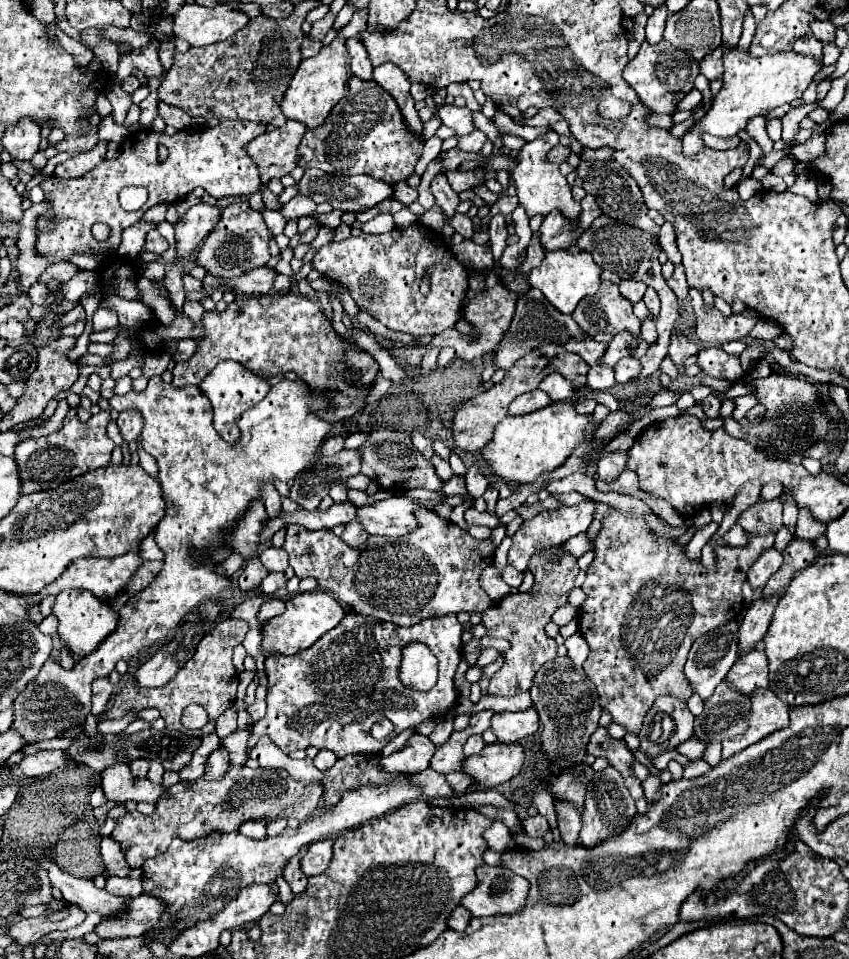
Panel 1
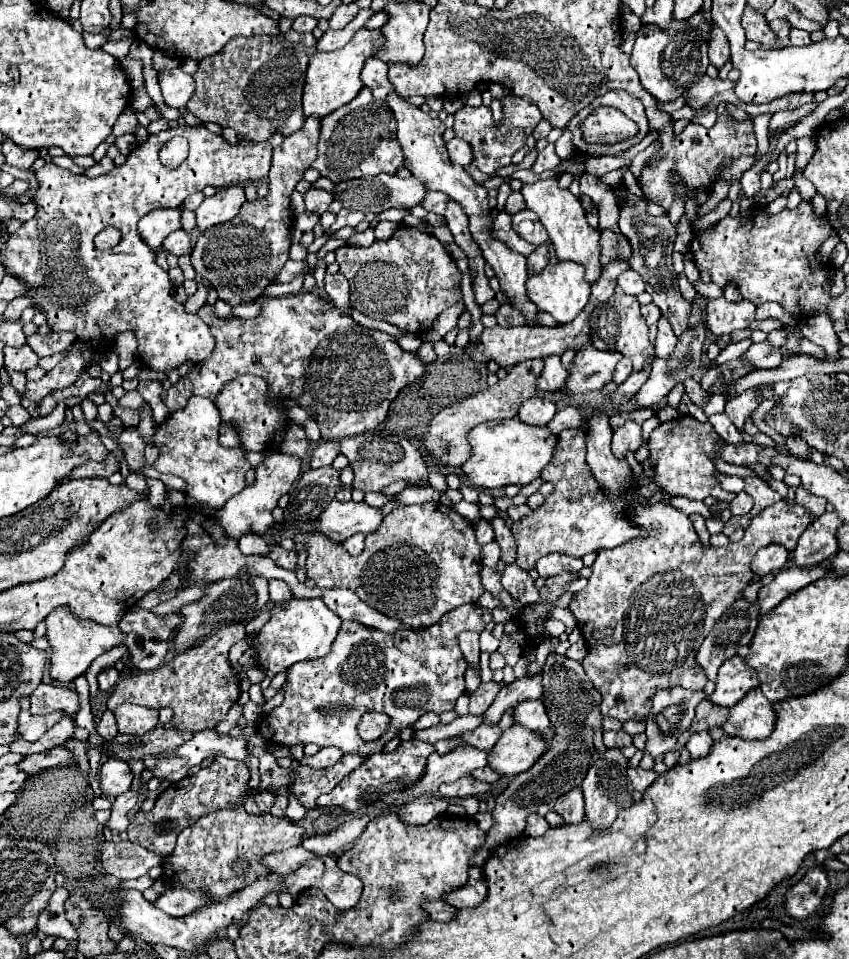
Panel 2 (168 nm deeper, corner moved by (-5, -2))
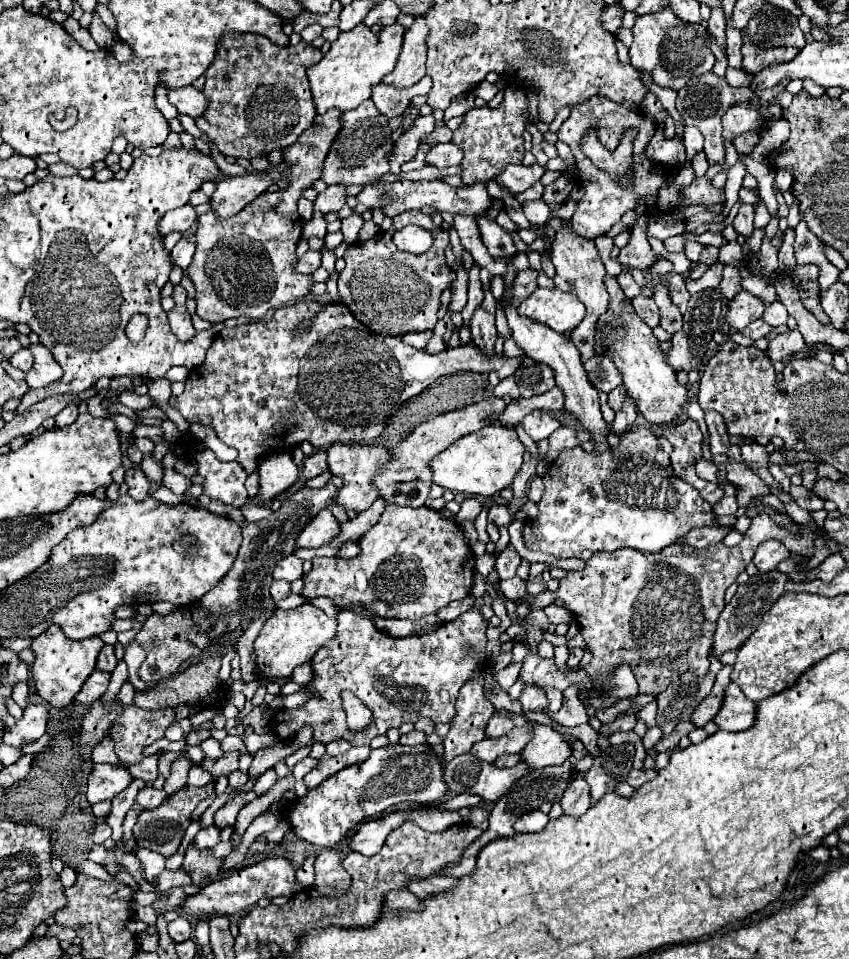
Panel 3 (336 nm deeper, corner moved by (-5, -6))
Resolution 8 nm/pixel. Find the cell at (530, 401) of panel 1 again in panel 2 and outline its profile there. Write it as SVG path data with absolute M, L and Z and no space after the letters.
M537 396L537 398L529 398L527 402L521 404L517 418L525 424L533 424L533 426L547 426L549 420L555 416L557 406L547 400L545 396Z

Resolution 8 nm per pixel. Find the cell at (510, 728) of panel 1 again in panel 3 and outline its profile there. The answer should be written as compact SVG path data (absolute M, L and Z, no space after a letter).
M529 686L523 690L521 698L519 698L521 706L523 706L523 712L543 712L549 708L549 702L545 698L545 692L537 686Z

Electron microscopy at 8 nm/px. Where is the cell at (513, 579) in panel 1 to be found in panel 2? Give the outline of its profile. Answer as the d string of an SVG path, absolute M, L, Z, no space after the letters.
M515 564L505 566L503 576L501 576L501 586L523 606L539 602L539 592L535 588L535 582L531 580L531 576L525 570L519 570Z

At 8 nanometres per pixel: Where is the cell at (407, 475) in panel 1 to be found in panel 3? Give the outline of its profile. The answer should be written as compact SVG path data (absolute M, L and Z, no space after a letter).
M333 444L331 448L327 448L329 470L335 476L343 478L343 488L337 494L339 504L343 504L347 510L363 512L375 502L375 498L379 498L379 492L375 492L375 484L371 484L371 480L379 464L387 460L387 452L389 452L387 446L375 446L375 444Z

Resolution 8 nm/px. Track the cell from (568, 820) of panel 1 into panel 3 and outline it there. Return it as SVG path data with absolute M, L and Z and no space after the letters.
M583 778L573 780L571 786L563 792L561 798L561 808L569 816L583 816L591 808L591 798L589 798L589 788Z

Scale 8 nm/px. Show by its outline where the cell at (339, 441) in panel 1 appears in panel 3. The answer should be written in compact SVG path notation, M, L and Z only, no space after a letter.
M317 450L309 458L305 458L305 464L303 464L303 476L305 478L319 476L325 470L327 470L327 452L325 450Z

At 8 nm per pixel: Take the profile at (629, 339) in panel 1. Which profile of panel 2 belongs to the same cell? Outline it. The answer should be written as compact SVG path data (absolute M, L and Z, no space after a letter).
M585 344L577 350L575 360L569 366L569 378L559 390L563 394L579 394L599 390L611 382L611 372L621 360L617 352L597 350L593 344Z

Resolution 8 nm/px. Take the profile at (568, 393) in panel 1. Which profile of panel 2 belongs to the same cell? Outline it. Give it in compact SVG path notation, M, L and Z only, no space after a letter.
M547 356L541 376L537 378L537 388L541 392L555 392L563 388L563 382L567 380L567 370L561 364L559 356Z

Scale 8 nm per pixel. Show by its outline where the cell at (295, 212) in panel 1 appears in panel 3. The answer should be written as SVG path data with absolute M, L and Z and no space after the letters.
M327 186L327 190L323 190L315 200L313 200L313 206L315 210L327 214L327 212L337 212L345 206L345 186Z

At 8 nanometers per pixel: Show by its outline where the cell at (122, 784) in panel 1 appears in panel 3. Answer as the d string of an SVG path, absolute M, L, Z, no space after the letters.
M95 764L87 784L87 800L91 804L101 800L111 800L121 790L125 790L131 784L131 780L133 776L125 768L113 764Z

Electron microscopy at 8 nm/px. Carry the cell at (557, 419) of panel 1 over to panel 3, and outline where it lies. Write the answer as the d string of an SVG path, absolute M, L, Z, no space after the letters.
M489 424L487 428L459 438L459 442L451 444L445 452L435 456L435 460L431 462L433 482L453 492L457 490L471 496L493 496L513 484L513 478L523 464L525 452L527 448L521 444L515 428Z

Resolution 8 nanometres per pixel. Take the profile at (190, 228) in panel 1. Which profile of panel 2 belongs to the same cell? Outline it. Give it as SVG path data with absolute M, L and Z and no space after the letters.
M241 186L219 188L211 198L205 198L203 204L195 210L199 232L205 232L207 228L219 222L233 220L239 214L243 202L245 202L245 192Z

